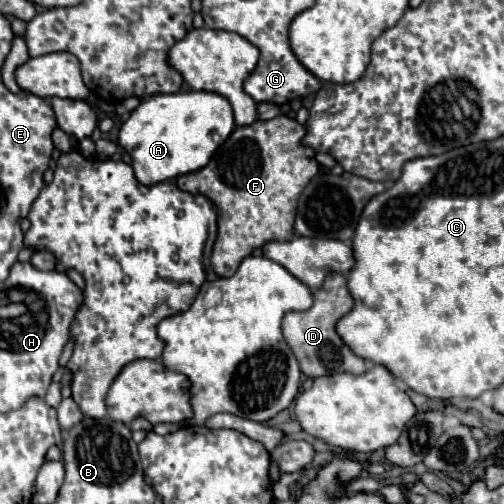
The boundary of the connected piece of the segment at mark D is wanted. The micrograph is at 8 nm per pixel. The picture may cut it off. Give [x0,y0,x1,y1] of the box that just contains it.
[283,273,365,377]

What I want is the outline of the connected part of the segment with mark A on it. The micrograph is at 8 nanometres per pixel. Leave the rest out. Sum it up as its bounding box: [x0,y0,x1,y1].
[119,91,235,185]

